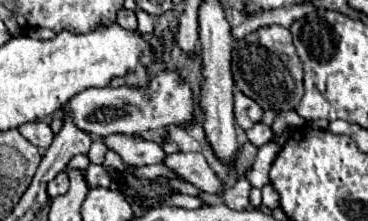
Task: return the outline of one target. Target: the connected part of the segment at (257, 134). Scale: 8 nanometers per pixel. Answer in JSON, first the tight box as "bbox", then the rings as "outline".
{"bbox":[247,122,273,146],"outline":[[[257,122],[253,128],[247,130],[247,138],[255,144],[255,146],[263,146],[267,142],[273,140],[273,132],[269,126],[265,126],[263,122]]]}

